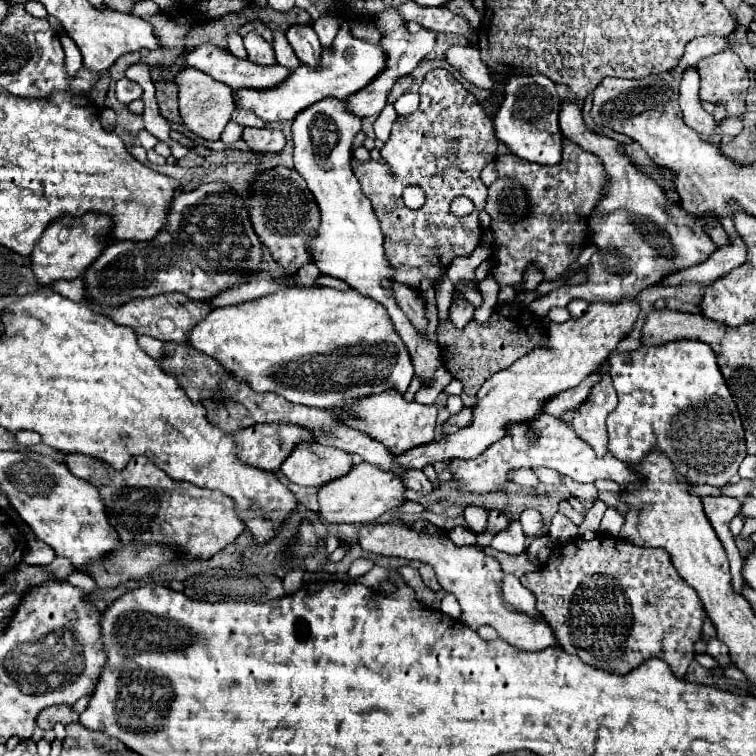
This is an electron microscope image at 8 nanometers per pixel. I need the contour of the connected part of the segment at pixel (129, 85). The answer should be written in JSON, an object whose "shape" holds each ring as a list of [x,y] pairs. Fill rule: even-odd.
{"shape":[[[121,78],[121,80],[117,82],[115,94],[117,94],[117,100],[119,100],[119,102],[129,104],[129,102],[133,102],[133,100],[139,100],[141,94],[143,94],[143,90],[141,90],[141,86],[139,86],[137,82],[131,82],[131,80],[127,80],[127,78]]]}

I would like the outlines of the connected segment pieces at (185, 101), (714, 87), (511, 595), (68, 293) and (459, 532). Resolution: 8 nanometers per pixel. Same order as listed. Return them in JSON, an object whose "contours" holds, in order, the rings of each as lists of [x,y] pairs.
{"contours":[[[[185,68],[177,74],[175,78],[179,86],[179,114],[183,118],[183,124],[187,130],[197,134],[203,140],[219,140],[225,124],[231,120],[231,112],[235,110],[233,102],[233,90],[225,86],[223,82],[213,80],[211,76],[195,70],[195,68]]],[[[723,50],[719,54],[713,54],[711,58],[703,58],[697,68],[701,76],[699,96],[705,102],[721,100],[723,92],[733,92],[729,88],[747,88],[747,68],[731,50]]],[[[513,574],[503,576],[503,596],[519,612],[525,612],[533,618],[541,618],[539,612],[535,610],[535,596],[519,582],[517,576],[513,576]]],[[[81,278],[77,280],[71,280],[71,282],[55,282],[55,286],[51,286],[57,294],[73,300],[73,302],[81,302],[81,304],[87,304],[85,302],[85,294],[83,294],[83,282]]],[[[455,526],[453,530],[447,532],[447,536],[459,546],[473,546],[475,544],[475,534],[467,526]]]]}

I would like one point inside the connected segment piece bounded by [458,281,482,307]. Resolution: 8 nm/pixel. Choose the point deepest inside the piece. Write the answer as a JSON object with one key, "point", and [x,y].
{"point":[470,291]}

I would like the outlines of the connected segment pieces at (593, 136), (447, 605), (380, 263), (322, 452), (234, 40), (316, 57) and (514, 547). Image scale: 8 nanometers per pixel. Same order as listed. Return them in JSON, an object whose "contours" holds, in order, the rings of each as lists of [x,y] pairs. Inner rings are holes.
{"contours":[[[[561,104],[559,126],[567,140],[579,144],[579,148],[595,154],[601,160],[609,182],[603,198],[587,220],[589,230],[593,232],[593,244],[597,246],[595,254],[585,266],[587,280],[577,286],[555,288],[539,300],[533,300],[529,304],[533,314],[545,316],[549,308],[567,306],[567,302],[575,298],[585,302],[617,302],[621,298],[635,298],[641,290],[659,284],[663,278],[667,278],[667,274],[675,274],[687,266],[705,262],[719,248],[703,232],[697,216],[687,214],[679,202],[671,202],[665,190],[633,164],[621,142],[585,126],[583,110],[577,104]]],[[[447,594],[443,598],[443,602],[441,602],[441,612],[447,614],[447,616],[451,616],[451,618],[455,618],[455,620],[459,620],[459,614],[461,614],[459,602],[455,602],[455,598],[451,594]]],[[[333,98],[309,106],[293,120],[295,170],[305,178],[321,214],[319,230],[315,230],[315,238],[307,242],[307,250],[311,252],[311,258],[319,268],[319,272],[345,280],[359,294],[369,296],[385,306],[387,314],[393,320],[395,332],[403,338],[411,354],[415,376],[423,380],[423,386],[429,386],[435,378],[435,370],[443,364],[441,350],[433,340],[419,334],[411,326],[411,322],[399,310],[395,298],[391,296],[391,288],[395,284],[395,272],[385,256],[383,232],[371,202],[361,192],[361,186],[349,166],[351,142],[359,130],[361,130],[361,118],[345,110],[345,100],[333,100]]],[[[317,442],[299,444],[281,464],[281,472],[295,484],[321,488],[323,484],[341,478],[353,468],[351,456],[339,448]]],[[[231,34],[229,36],[229,48],[231,48],[231,54],[235,54],[235,58],[247,58],[247,52],[245,52],[245,46],[243,46],[243,38],[239,34]]],[[[305,24],[291,26],[291,30],[287,30],[287,40],[301,64],[319,68],[323,48],[311,26],[305,26]]],[[[511,526],[509,530],[499,532],[493,538],[491,546],[495,550],[503,550],[507,554],[523,554],[525,552],[525,536],[523,536],[521,526]]]]}

